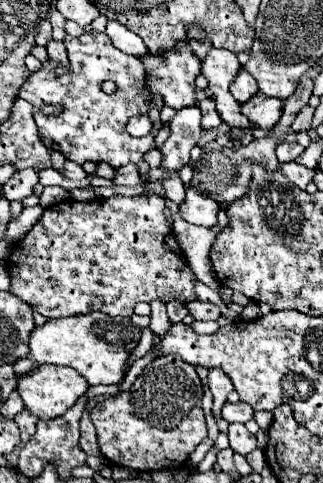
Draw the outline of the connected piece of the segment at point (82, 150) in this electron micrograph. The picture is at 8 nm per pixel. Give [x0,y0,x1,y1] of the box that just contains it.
[19,34,165,180]

